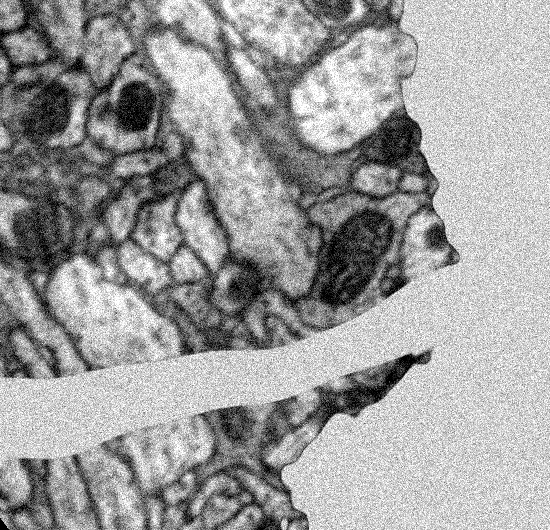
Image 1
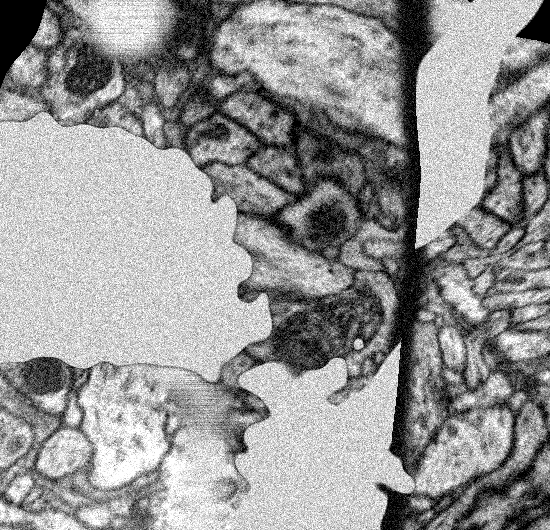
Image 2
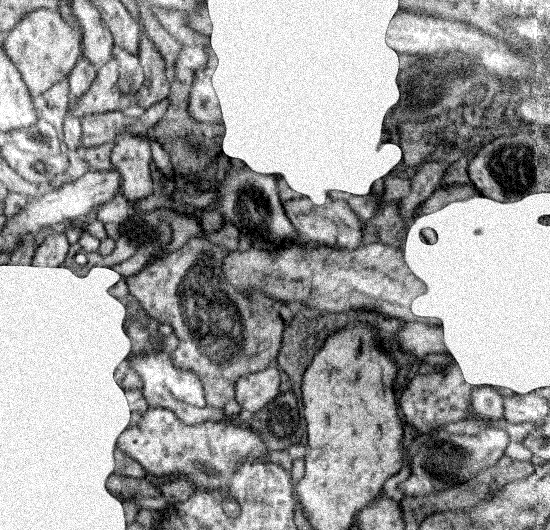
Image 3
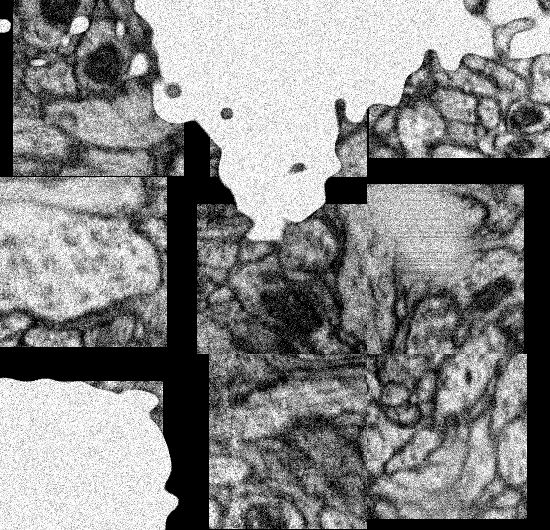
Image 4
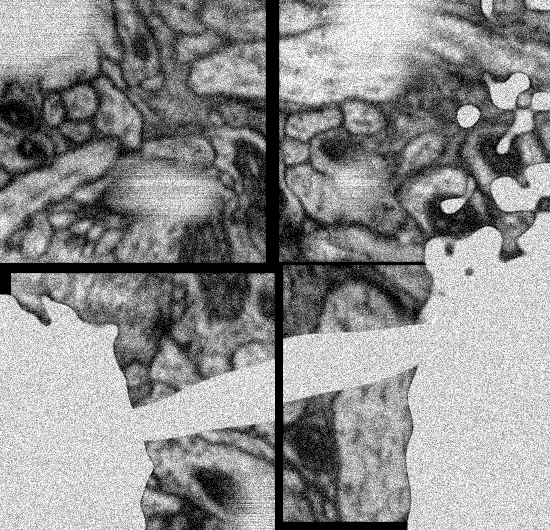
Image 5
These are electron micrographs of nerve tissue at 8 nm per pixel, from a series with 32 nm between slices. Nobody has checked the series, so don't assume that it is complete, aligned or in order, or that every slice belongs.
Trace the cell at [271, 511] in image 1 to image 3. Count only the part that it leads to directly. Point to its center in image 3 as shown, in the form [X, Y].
[104, 129]

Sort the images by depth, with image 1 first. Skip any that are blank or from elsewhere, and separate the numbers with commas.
1, 2, 3, 4, 5

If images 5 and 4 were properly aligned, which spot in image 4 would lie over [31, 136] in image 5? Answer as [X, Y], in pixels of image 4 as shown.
[514, 135]

